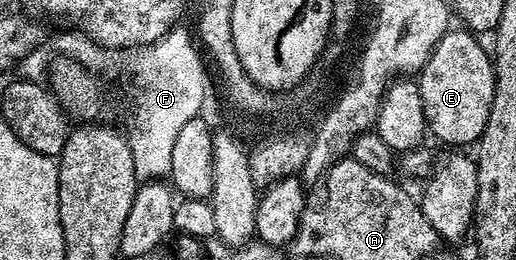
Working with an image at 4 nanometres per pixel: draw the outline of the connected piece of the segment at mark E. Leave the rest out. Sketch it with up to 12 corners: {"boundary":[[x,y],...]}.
{"boundary":[[445,32],[417,73],[431,137],[473,145],[494,97],[492,56]]}

